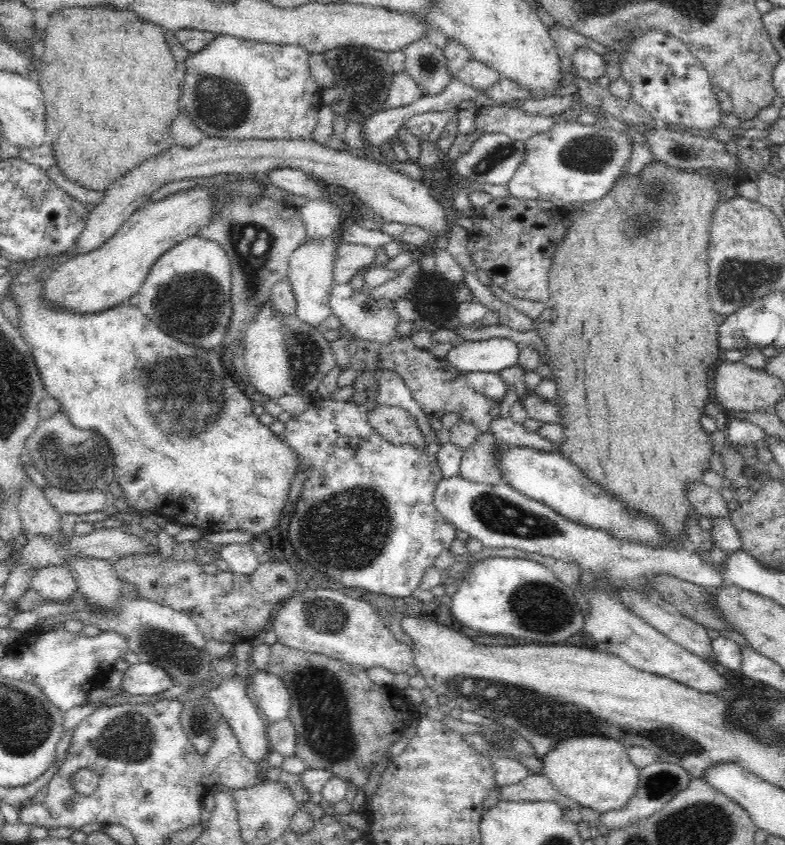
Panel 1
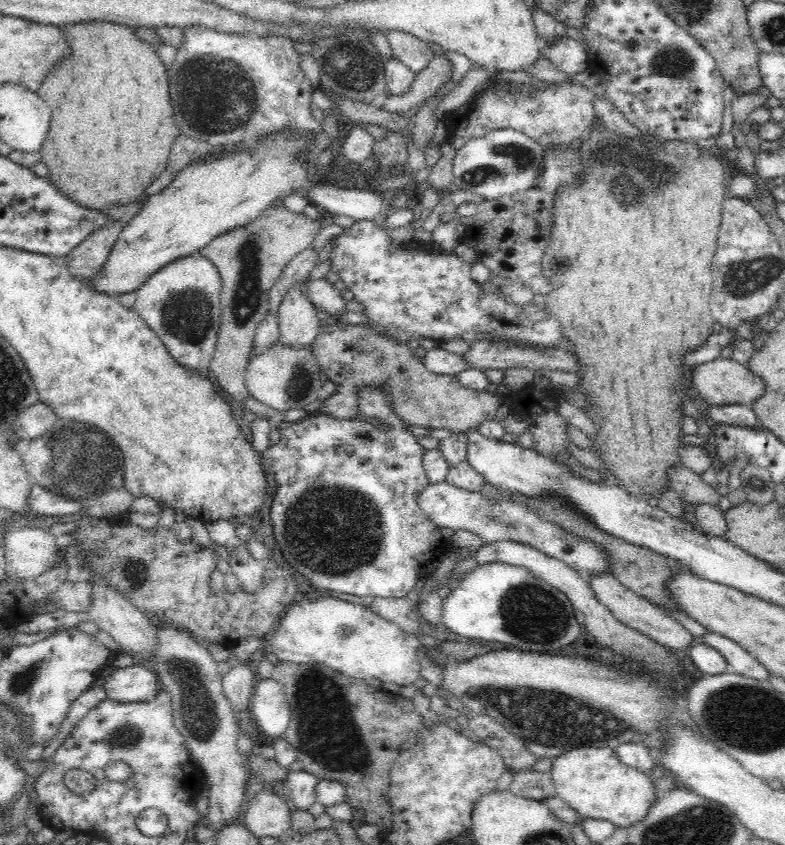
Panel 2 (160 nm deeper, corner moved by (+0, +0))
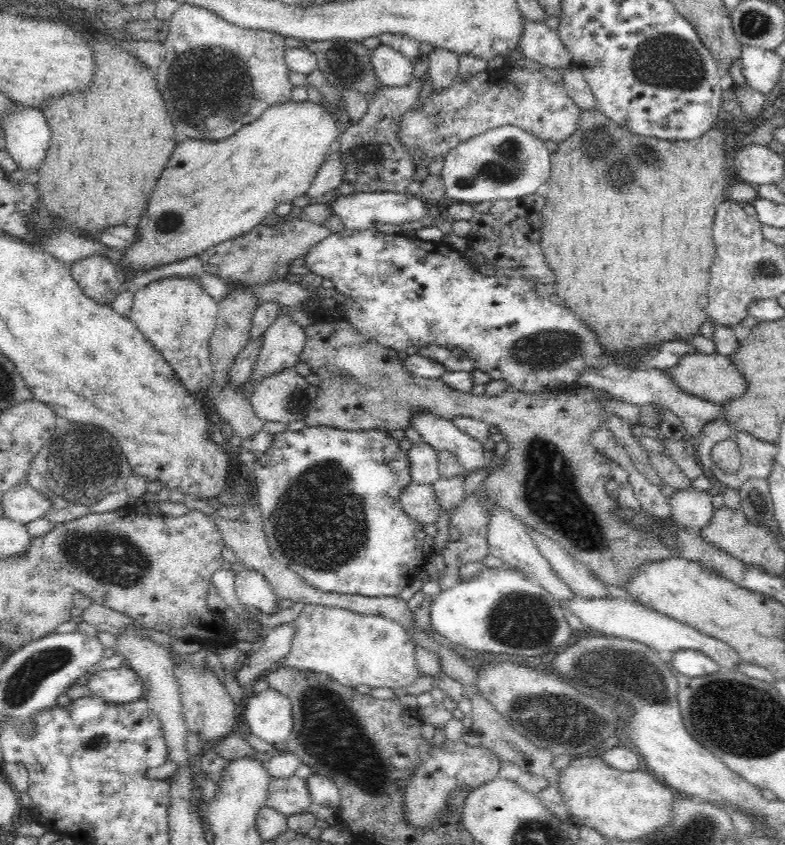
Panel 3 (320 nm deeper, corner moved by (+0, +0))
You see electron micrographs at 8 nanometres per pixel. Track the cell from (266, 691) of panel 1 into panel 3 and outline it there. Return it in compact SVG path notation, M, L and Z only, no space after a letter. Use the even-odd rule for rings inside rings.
M268 687L260 693L251 694L244 705L247 729L260 740L283 748L285 740L293 729L293 706L290 699Z

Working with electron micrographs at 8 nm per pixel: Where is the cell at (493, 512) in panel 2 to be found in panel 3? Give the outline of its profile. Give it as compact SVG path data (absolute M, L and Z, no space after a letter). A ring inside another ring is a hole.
M412 482L400 492L399 506L410 519L423 525L436 522L441 508L429 484Z

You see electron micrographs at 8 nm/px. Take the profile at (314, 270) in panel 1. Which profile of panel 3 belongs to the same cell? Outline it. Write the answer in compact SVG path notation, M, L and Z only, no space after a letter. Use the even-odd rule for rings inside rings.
M288 316L277 319L266 329L262 336L262 346L254 362L249 378L240 385L241 394L251 402L256 386L264 384L270 375L290 370L298 362L303 352L304 331Z

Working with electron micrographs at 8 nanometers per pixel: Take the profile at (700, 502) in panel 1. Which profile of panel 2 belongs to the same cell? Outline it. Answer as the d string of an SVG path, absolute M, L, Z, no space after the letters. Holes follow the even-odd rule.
M682 464L670 466L666 470L666 477L668 477L670 487L683 501L692 505L706 503L715 506L719 503L717 490L703 481L699 474Z

